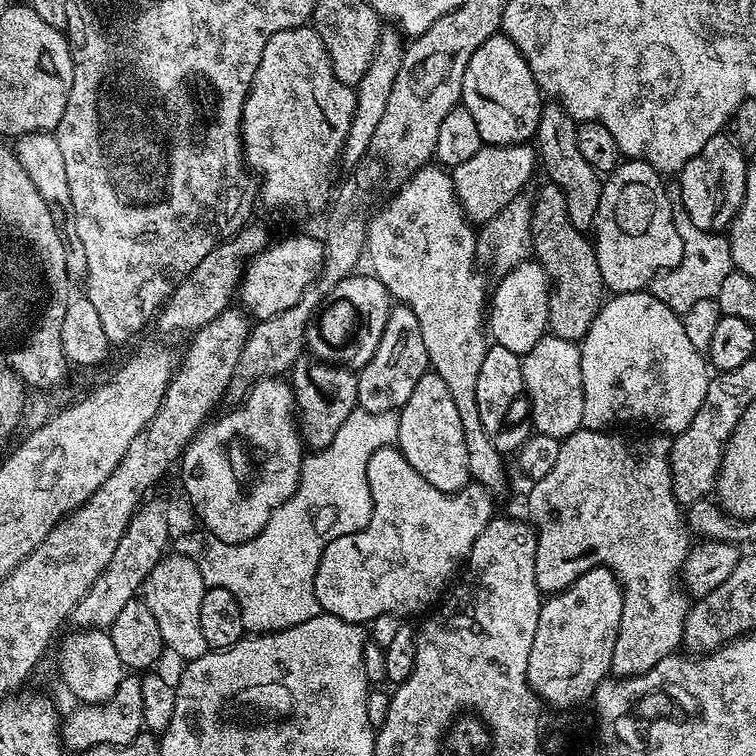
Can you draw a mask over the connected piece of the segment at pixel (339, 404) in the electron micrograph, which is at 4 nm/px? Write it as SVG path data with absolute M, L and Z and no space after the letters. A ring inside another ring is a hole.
M305 354L297 360L290 373L292 397L296 399L295 411L298 413L298 427L303 443L309 449L319 450L334 442L334 434L342 427L342 422L358 406L357 373L353 369L325 364L311 354Z

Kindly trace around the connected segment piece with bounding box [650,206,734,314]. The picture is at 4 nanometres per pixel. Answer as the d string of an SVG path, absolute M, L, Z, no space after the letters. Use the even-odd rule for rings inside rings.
M683 206L673 207L672 213L674 226L678 226L678 234L682 234L684 243L682 262L655 276L652 279L650 291L662 303L670 306L672 312L683 314L686 310L690 310L690 306L694 306L694 302L715 300L726 274L730 274L734 269L727 235L694 226L694 222L688 217Z

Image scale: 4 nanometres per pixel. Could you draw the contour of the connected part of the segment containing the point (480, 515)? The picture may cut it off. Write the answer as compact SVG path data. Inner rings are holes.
M396 446L379 448L370 454L366 482L370 486L372 499L370 522L362 531L334 538L334 542L326 546L316 567L316 600L327 615L361 626L387 612L401 618L412 618L408 616L416 616L424 611L427 613L445 595L454 577L465 567L478 534L482 534L482 530L486 530L488 523L493 520L493 493L475 482L457 492L434 490L434 486L430 486L430 482L426 482L426 478L422 478L422 474L418 474L410 462L406 462Z

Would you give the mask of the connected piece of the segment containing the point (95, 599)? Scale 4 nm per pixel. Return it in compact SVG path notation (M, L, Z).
M152 500L141 503L139 508L132 516L129 525L126 526L125 533L122 534L121 541L118 542L118 548L114 552L113 558L109 565L98 575L98 578L93 582L92 588L86 590L86 594L74 606L70 617L71 623L80 630L107 630L112 627L114 618L118 618L118 613L126 606L126 602L137 599L138 593L144 587L144 581L148 579L148 575L154 570L154 566L165 555L166 549L169 547L170 537L167 530L166 514L167 503L164 500Z

